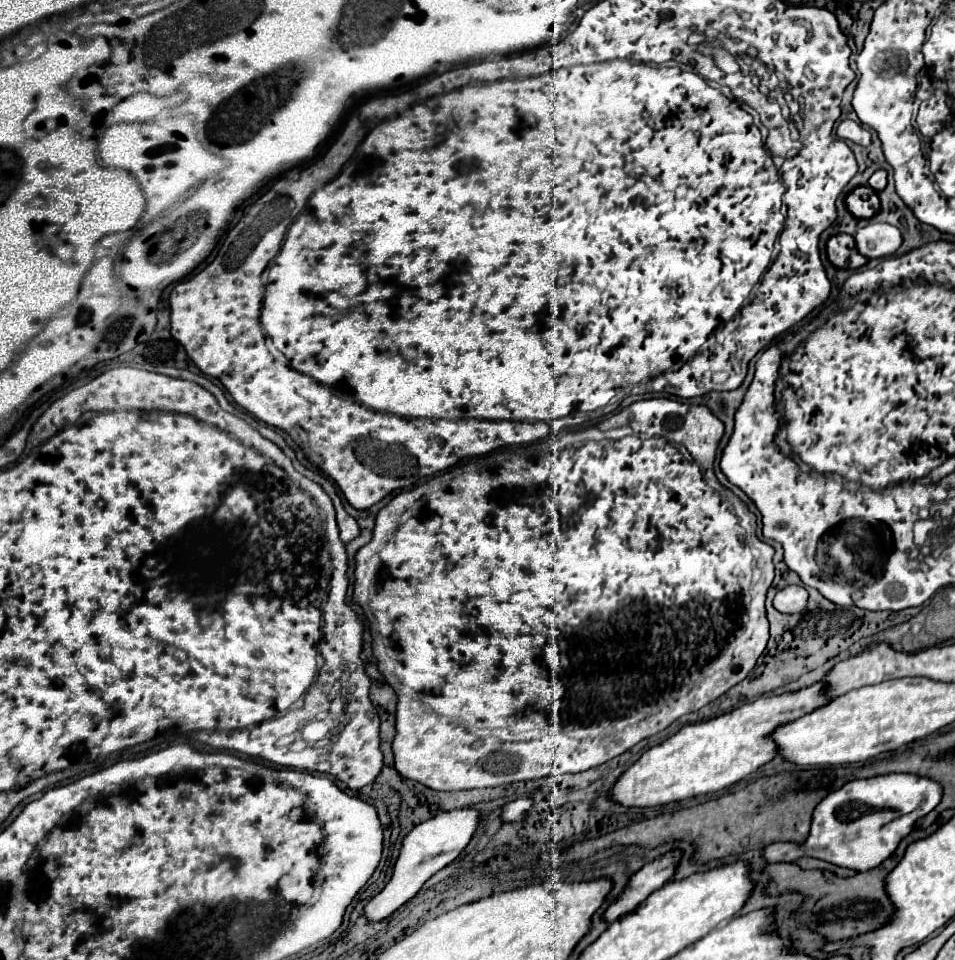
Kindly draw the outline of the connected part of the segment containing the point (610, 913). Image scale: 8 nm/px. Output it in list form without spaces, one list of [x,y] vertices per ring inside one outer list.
[[[668,853],[668,855],[660,857],[660,859],[644,865],[636,875],[630,877],[628,885],[616,897],[616,901],[608,905],[608,909],[604,911],[602,919],[606,923],[612,923],[618,917],[634,911],[652,891],[660,889],[672,877],[676,859],[678,859],[678,853]]]

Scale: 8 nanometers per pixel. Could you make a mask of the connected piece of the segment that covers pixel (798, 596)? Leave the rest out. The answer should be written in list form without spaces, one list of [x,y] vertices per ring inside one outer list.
[[[788,585],[780,589],[774,597],[774,607],[782,613],[796,613],[806,607],[808,591],[802,585]]]

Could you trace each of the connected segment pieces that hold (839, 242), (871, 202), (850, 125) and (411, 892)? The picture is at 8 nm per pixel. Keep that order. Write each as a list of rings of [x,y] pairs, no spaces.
[[[836,235],[828,241],[828,259],[838,269],[860,269],[868,263],[868,259],[856,251],[854,237],[850,235]]]
[[[868,185],[854,189],[848,199],[846,199],[848,211],[856,217],[856,219],[870,219],[878,213],[880,209],[880,199],[878,193],[874,189],[870,189]]]
[[[844,119],[844,121],[838,125],[836,133],[838,133],[840,139],[848,139],[848,141],[854,141],[854,143],[864,145],[864,147],[870,145],[870,131],[864,129],[864,127],[862,127],[860,123],[856,123],[856,121]]]
[[[462,807],[462,809],[452,809],[452,811],[444,811],[438,813],[436,817],[418,823],[402,841],[402,849],[398,855],[398,861],[394,865],[394,873],[392,879],[388,881],[388,885],[374,897],[370,899],[370,903],[366,905],[364,913],[370,921],[380,921],[384,917],[388,917],[390,913],[394,913],[398,907],[402,907],[408,899],[412,899],[420,887],[442,867],[446,867],[448,863],[452,863],[462,849],[470,843],[476,827],[480,821],[480,811],[476,811],[474,807]]]

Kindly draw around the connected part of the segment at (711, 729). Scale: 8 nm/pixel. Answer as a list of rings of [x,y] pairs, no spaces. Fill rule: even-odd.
[[[814,683],[796,693],[758,697],[754,703],[746,703],[720,717],[684,725],[676,735],[648,749],[616,779],[610,789],[610,801],[624,807],[660,807],[730,787],[774,759],[776,747],[768,737],[772,729],[828,703],[822,693],[824,683]]]

